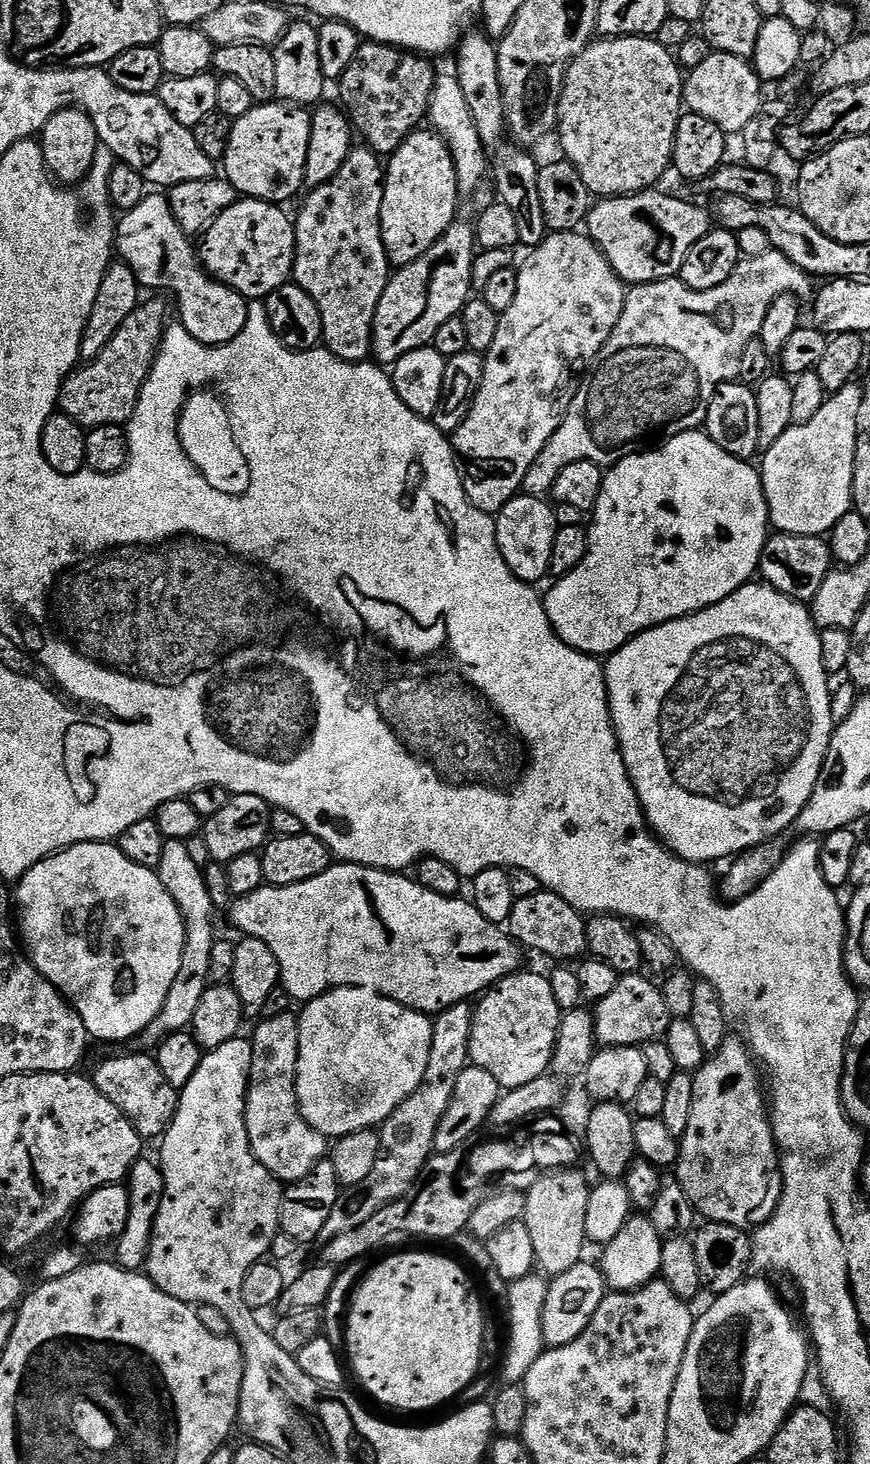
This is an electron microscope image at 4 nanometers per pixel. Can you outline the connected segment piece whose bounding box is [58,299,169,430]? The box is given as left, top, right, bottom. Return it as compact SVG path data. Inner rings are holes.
M148 300L136 305L136 309L118 326L114 338L88 364L77 367L64 381L60 391L59 411L65 412L74 422L86 430L107 424L127 425L136 413L136 403L142 386L160 351L160 340L164 337L168 308L160 300ZM165 319L165 320L164 320Z

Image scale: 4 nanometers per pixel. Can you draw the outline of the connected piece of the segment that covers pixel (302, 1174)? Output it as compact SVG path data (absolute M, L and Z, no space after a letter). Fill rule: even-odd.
M276 1012L268 1016L256 1028L256 1033L250 1036L252 1041L252 1065L248 1075L248 1093L246 1094L246 1134L250 1138L252 1153L270 1170L270 1174L281 1182L291 1182L306 1178L320 1160L325 1159L330 1152L329 1137L323 1136L306 1118L300 1109L298 1094L296 1093L296 1067L298 1066L298 1034L300 1021L297 1013Z

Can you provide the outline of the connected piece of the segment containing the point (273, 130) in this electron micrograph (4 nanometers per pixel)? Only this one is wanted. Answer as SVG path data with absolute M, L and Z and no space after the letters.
M283 102L256 104L242 118L232 125L230 142L226 146L226 154L222 161L223 175L236 187L241 197L254 200L266 200L270 204L283 205L283 200L291 196L299 197L300 188L305 187L304 171L306 170L306 154L310 146L310 130L312 129L312 112L307 107Z

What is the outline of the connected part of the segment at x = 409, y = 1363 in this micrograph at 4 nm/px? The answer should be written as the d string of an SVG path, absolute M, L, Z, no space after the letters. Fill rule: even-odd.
M400 1252L397 1256L388 1256L364 1281L360 1289L352 1296L352 1309L348 1312L348 1329L344 1332L344 1340L348 1343L346 1360L350 1372L360 1379L360 1384L380 1404L388 1408L397 1408L400 1412L428 1412L439 1404L455 1398L459 1392L464 1392L472 1384L476 1371L480 1368L480 1355L484 1352L484 1304L468 1277L468 1272L456 1260L448 1256L439 1256L436 1252Z

